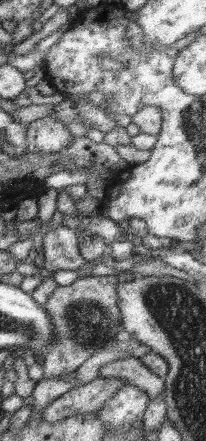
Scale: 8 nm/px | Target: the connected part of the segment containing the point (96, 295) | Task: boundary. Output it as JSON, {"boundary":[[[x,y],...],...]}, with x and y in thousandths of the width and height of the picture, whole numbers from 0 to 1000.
{"boundary":[[[413,626],[379,630],[340,649],[282,649],[243,667],[214,701],[243,710],[252,737],[262,737],[262,776],[233,789],[233,798],[199,810],[204,834],[218,857],[282,857],[311,848],[350,848],[379,839],[417,814],[466,791],[515,789],[544,773],[568,773],[602,757],[592,726],[583,726],[583,703],[573,694],[568,651],[578,635],[568,626]]]}

